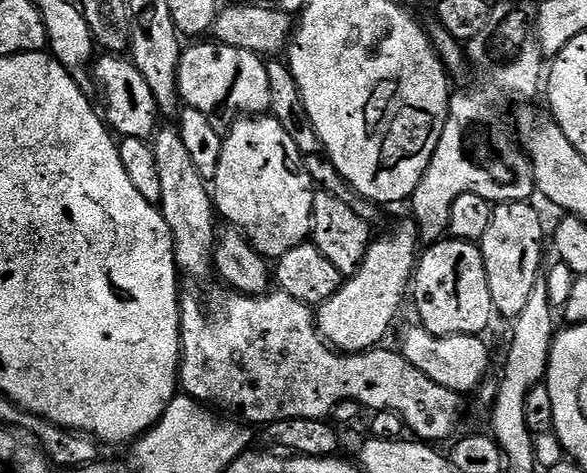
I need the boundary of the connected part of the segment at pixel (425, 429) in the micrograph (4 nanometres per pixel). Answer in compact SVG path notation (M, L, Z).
M278 288L272 289L265 294L237 294L234 292L223 292L227 294L219 294L212 300L208 306L203 306L203 302L193 295L184 293L181 298L181 313L179 316L179 332L181 335L181 357L179 359L179 381L181 390L186 397L195 398L197 401L210 404L212 407L220 408L224 406L227 410L232 410L244 423L250 424L255 428L266 428L272 422L280 422L286 418L304 418L305 420L327 420L343 401L355 401L360 406L371 412L381 410L392 410L397 412L403 418L404 427L408 431L411 430L416 439L422 440L428 444L440 444L446 438L454 439L460 433L459 425L463 422L463 402L464 395L453 392L449 388L441 388L441 384L433 384L433 380L429 380L429 376L425 376L425 372L417 372L417 368L413 368L413 364L409 364L409 360L404 358L398 349L387 350L388 348L376 348L366 350L364 354L345 354L335 349L330 342L326 342L319 333L319 325L315 323L316 311L310 306L306 306L301 300L293 300L293 296L289 296L283 290Z

